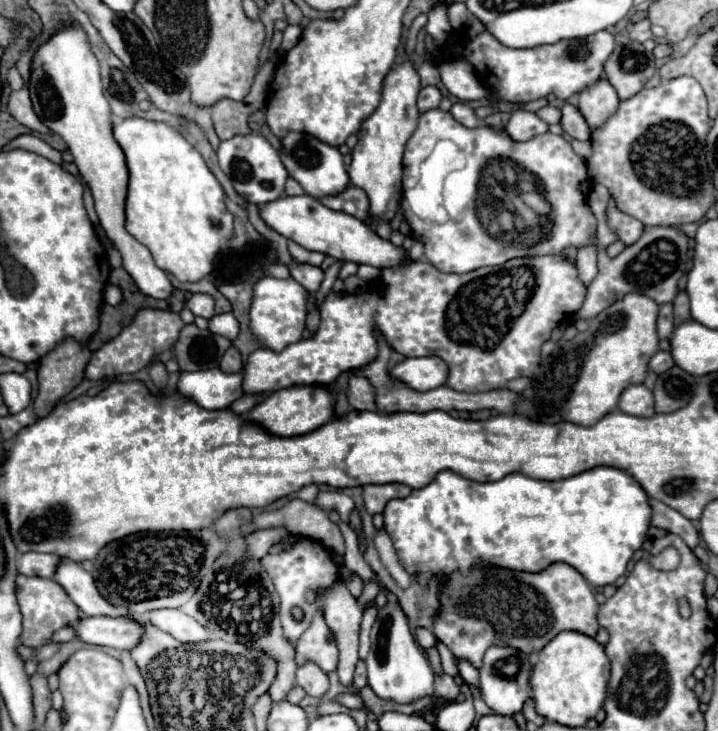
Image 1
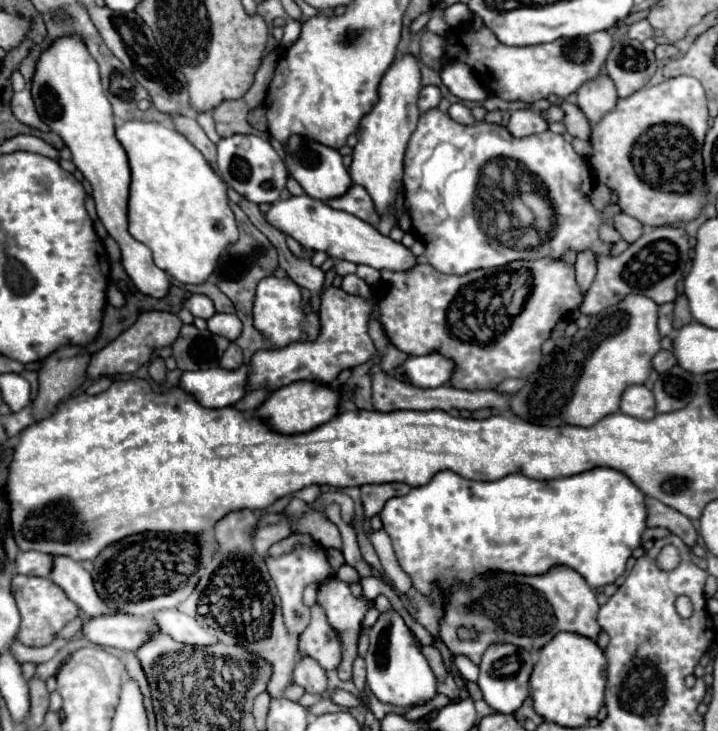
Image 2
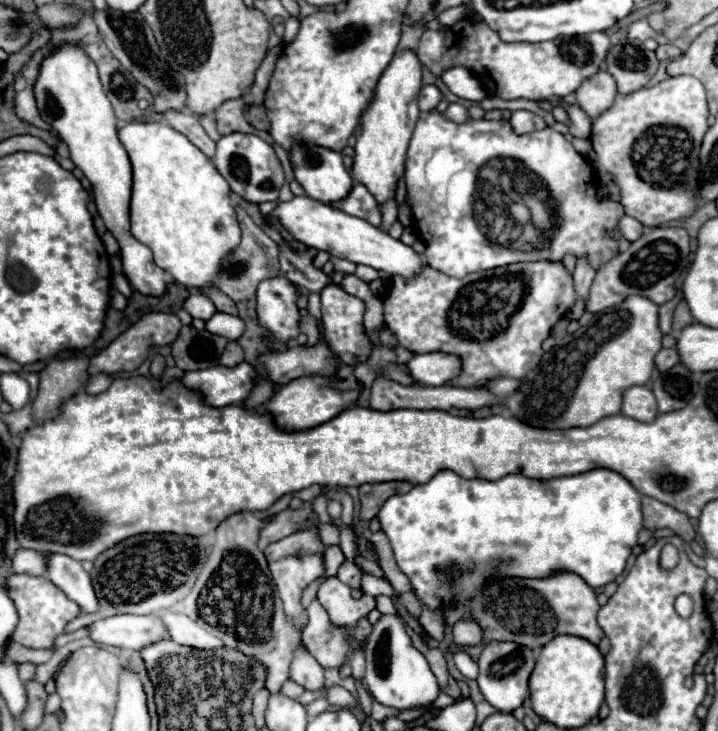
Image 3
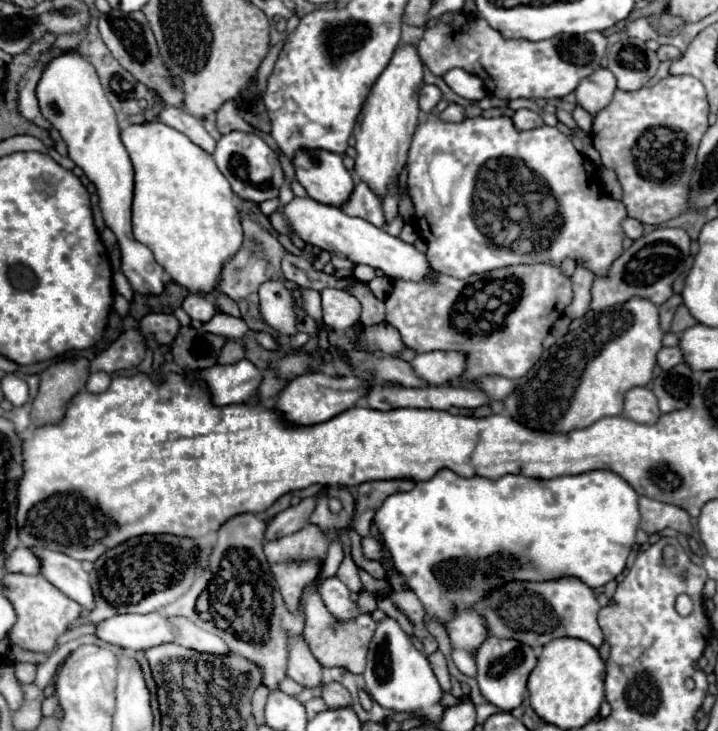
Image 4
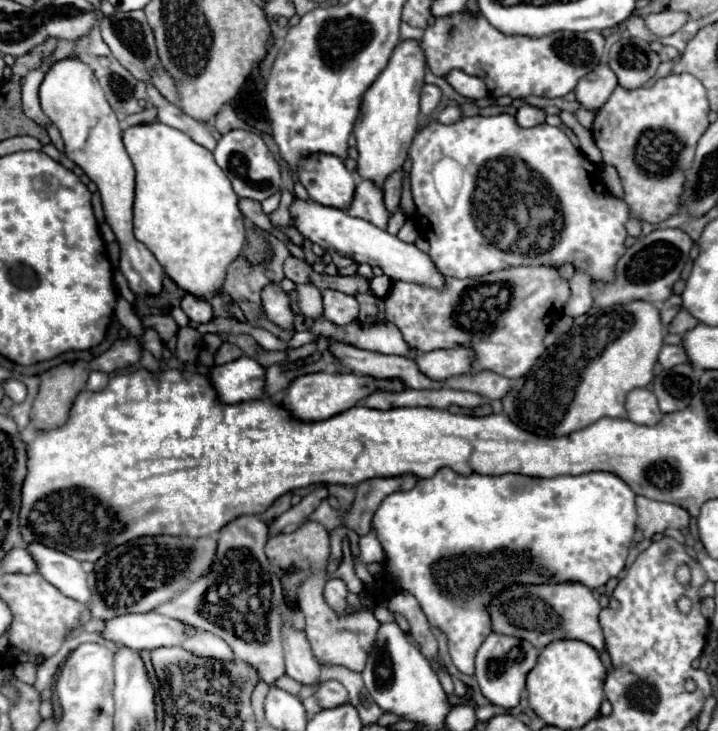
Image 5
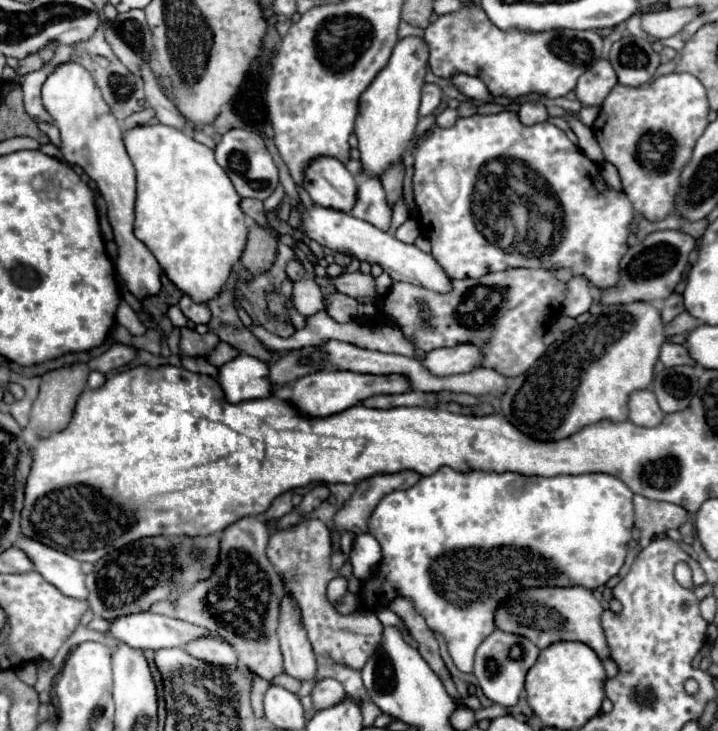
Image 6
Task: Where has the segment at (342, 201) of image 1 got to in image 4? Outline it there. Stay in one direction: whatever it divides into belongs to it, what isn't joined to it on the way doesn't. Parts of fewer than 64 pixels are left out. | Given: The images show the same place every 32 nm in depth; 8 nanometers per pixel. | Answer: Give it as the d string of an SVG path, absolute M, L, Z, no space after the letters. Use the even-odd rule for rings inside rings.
M358 182L350 200L342 206L342 210L348 216L358 216L368 220L370 224L384 228L386 220L384 220L384 210L382 210L382 200L376 196L376 192L372 192L372 188L368 188L368 184Z

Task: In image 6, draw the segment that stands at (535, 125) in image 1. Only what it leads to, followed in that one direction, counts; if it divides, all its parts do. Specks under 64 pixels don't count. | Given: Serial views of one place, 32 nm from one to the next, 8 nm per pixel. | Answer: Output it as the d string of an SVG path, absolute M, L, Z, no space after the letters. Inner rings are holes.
M524 102L520 106L518 116L520 116L520 122L522 124L532 126L532 124L538 124L538 122L546 122L548 120L548 110L540 102Z

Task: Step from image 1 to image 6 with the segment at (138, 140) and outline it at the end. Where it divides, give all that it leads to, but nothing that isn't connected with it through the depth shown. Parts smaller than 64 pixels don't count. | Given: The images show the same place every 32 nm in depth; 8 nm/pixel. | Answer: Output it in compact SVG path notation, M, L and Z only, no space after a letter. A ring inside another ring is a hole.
M164 124L138 126L126 132L124 142L128 156L136 168L138 180L134 222L136 238L142 240L146 248L156 256L160 268L176 284L178 290L192 296L192 300L210 302L226 288L232 266L240 260L248 240L246 214L240 208L242 198L238 196L228 174L216 164L214 150L196 142L188 132Z

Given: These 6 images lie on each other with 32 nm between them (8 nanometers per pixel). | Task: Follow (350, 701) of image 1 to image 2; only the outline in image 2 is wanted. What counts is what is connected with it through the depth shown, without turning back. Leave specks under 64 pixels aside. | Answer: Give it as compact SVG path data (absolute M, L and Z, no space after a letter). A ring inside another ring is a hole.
M334 690L334 692L330 694L330 700L332 700L334 704L338 704L338 706L344 706L344 708L360 706L360 698L352 696L352 694L346 692L346 690Z

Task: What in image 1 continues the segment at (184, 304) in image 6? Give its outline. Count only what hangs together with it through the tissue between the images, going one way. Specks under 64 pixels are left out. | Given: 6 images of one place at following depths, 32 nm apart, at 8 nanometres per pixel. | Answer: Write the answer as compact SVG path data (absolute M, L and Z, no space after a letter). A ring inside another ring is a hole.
M194 294L186 306L192 310L194 316L202 316L202 318L212 318L214 316L214 298L208 294Z

